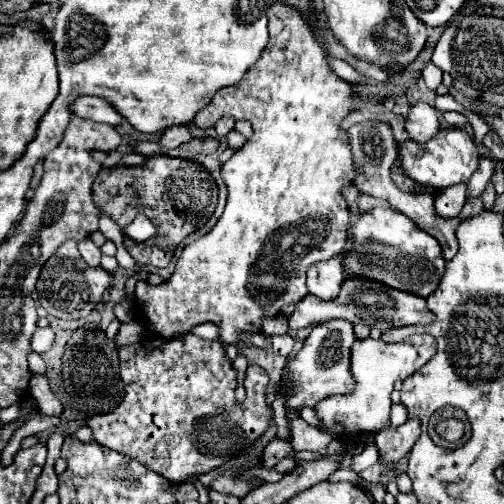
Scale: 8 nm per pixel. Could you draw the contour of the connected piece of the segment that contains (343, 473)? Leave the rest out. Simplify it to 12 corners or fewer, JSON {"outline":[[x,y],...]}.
{"outline":[[338,469],[328,481],[350,481],[356,483],[360,475],[350,469]]}

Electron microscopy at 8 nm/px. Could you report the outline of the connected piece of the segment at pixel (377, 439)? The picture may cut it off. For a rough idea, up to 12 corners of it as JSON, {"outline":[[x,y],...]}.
{"outline":[[420,421],[374,435],[380,463],[396,463],[420,437]]}

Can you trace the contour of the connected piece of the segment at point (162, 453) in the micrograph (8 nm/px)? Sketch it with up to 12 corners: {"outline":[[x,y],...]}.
{"outline":[[186,333],[120,347],[94,439],[168,481],[244,453],[268,375]]}

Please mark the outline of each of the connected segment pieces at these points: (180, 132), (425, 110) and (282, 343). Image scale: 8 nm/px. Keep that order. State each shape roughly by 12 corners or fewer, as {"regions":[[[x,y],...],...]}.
{"regions":[[[170,127],[160,143],[176,149],[192,139],[186,127]],[[416,101],[406,115],[414,141],[428,141],[440,131],[436,109]],[[272,337],[274,353],[288,355],[294,347],[294,339]]]}

